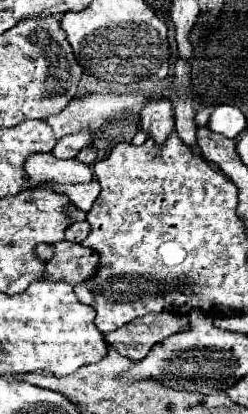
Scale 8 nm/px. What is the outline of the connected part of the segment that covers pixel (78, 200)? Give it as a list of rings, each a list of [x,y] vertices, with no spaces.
[[[94,178],[92,182],[86,182],[86,184],[56,184],[56,182],[40,182],[36,186],[44,186],[44,188],[50,188],[54,192],[60,192],[64,194],[66,198],[70,198],[70,202],[74,206],[78,206],[80,210],[88,212],[100,192],[100,184],[98,180]]]

